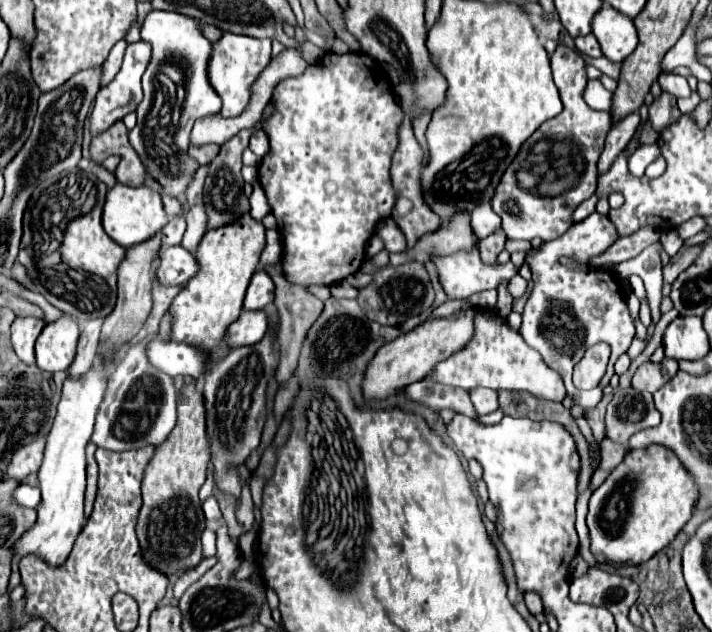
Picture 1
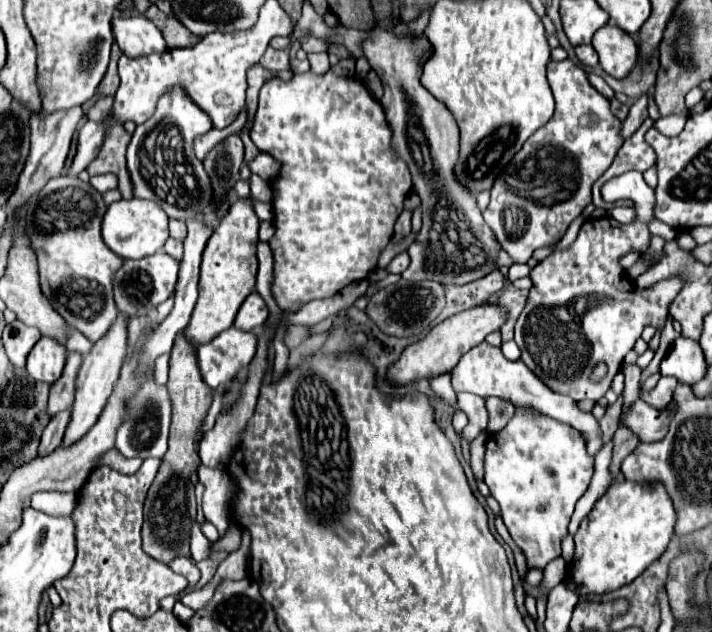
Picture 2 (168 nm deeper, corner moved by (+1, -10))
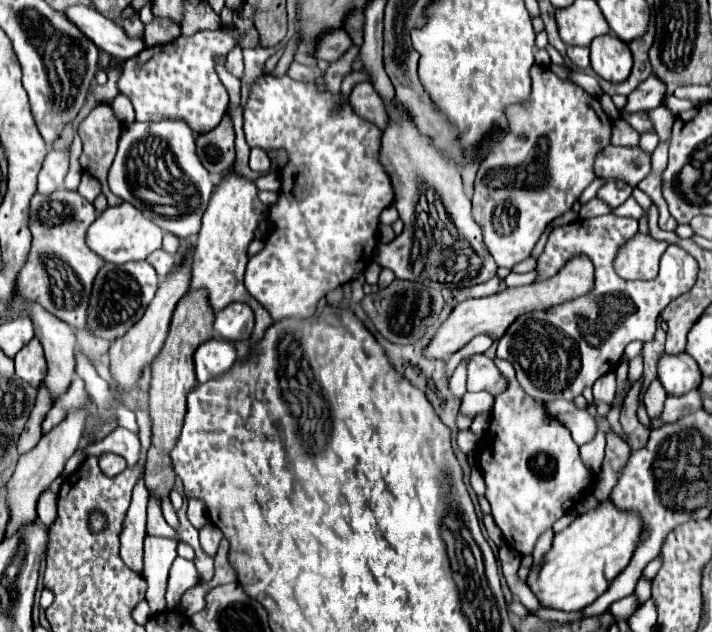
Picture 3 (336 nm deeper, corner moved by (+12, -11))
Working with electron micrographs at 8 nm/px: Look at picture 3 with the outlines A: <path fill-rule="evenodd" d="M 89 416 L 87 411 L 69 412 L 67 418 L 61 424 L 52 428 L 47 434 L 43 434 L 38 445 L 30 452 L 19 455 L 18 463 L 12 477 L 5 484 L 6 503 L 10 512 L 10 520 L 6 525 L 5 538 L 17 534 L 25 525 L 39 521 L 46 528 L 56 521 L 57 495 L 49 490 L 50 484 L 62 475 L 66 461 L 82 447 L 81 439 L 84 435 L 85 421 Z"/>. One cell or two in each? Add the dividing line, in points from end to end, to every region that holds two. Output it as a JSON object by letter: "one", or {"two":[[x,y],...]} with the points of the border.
{"A":{"two":[[48,489],[37,499],[37,520]]}}

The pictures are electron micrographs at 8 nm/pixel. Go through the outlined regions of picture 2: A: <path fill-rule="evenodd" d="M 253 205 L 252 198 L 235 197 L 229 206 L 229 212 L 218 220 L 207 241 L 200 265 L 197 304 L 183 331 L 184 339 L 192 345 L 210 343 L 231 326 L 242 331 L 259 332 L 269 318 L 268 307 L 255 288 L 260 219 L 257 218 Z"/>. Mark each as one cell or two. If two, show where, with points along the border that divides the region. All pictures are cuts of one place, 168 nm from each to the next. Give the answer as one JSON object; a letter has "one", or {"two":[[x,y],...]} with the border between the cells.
{"A":{"two":[[255,292],[252,292],[240,305],[233,321],[234,325]]}}

